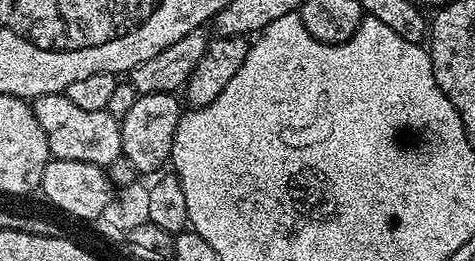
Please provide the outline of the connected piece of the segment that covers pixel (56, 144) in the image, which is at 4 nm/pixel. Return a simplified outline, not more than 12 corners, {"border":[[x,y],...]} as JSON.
{"border":[[64,93],[32,98],[49,156],[108,167],[121,122]]}

